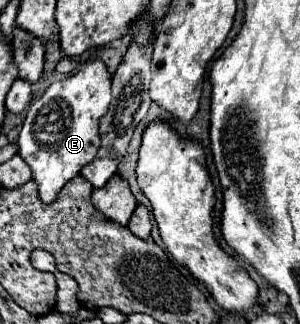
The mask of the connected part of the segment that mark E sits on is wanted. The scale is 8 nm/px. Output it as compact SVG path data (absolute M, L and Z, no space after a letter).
M96 58L84 62L80 70L66 80L52 82L44 94L32 102L18 136L18 154L32 168L32 178L38 184L42 202L52 202L62 186L74 178L82 166L94 160L100 146L98 120L108 112L110 100L108 68Z

